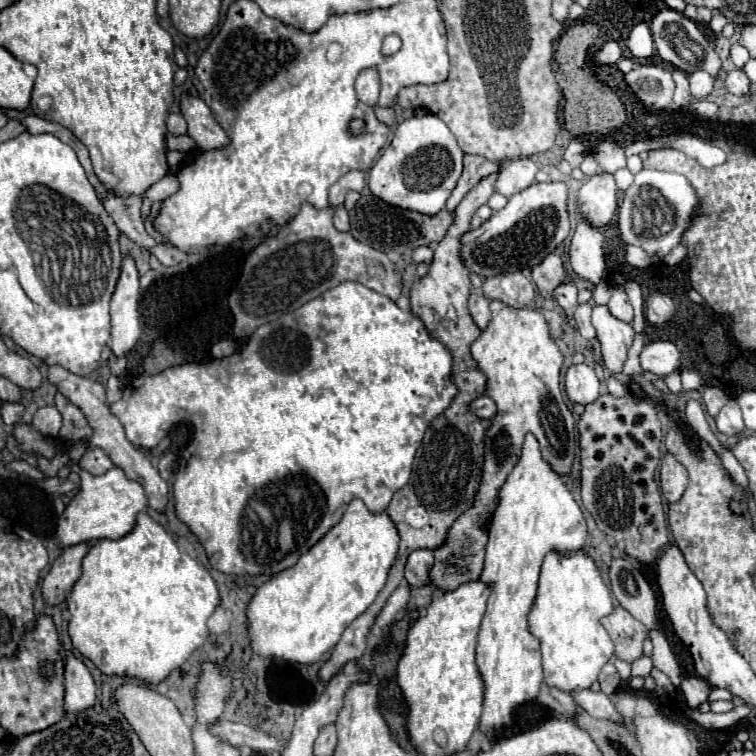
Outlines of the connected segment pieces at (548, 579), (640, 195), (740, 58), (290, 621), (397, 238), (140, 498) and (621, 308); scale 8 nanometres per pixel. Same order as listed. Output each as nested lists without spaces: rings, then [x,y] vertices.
[[[551,550],[545,556],[539,576],[537,598],[533,604],[533,612],[529,614],[529,630],[541,640],[543,672],[545,672],[545,682],[549,686],[571,692],[571,690],[589,688],[597,680],[601,668],[613,656],[613,642],[601,624],[601,618],[607,616],[609,612],[613,612],[613,598],[591,556],[587,556],[585,552],[563,554],[557,550]]]
[[[643,168],[635,174],[633,184],[625,190],[625,200],[619,208],[619,230],[625,244],[641,246],[649,254],[667,256],[673,246],[681,244],[685,230],[701,206],[701,196],[683,174],[659,172]]]
[[[735,40],[735,42],[731,44],[731,60],[733,60],[733,64],[735,64],[737,68],[743,68],[749,58],[751,58],[751,56],[749,56],[747,48]]]
[[[351,500],[341,522],[335,524],[311,550],[307,550],[295,566],[275,574],[257,588],[251,604],[247,606],[247,618],[251,624],[249,634],[253,638],[251,648],[259,656],[273,656],[289,662],[311,664],[321,660],[321,656],[339,642],[345,628],[375,602],[387,582],[391,566],[395,564],[397,550],[399,532],[389,514],[369,512],[363,500]]]
[[[363,194],[359,198],[355,208],[349,212],[349,218],[351,218],[353,238],[359,240],[361,244],[367,244],[381,252],[391,252],[391,250],[407,252],[407,250],[415,250],[417,246],[423,246],[423,244],[427,246],[429,242],[441,242],[441,238],[445,236],[447,228],[453,222],[451,212],[441,210],[435,216],[425,216],[419,212],[409,212],[409,210],[389,206],[371,194]]]
[[[115,466],[101,476],[93,476],[89,472],[81,472],[81,490],[65,508],[63,516],[57,520],[57,538],[59,546],[75,546],[87,540],[119,540],[127,536],[135,524],[137,514],[147,508],[147,496],[139,482],[129,480],[125,472]]]
[[[613,292],[611,300],[609,300],[609,312],[617,318],[617,320],[623,320],[627,324],[633,324],[633,306],[627,298],[625,292]]]

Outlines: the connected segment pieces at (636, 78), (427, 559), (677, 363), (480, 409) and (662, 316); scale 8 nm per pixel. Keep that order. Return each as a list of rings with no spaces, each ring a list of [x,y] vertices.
[[[653,64],[635,66],[629,74],[625,74],[625,80],[645,108],[661,110],[673,100],[675,94],[673,76],[669,70],[661,66]]]
[[[415,550],[409,554],[407,566],[405,566],[405,580],[413,586],[413,588],[421,588],[427,586],[431,582],[429,578],[429,570],[433,566],[433,552],[431,550]]]
[[[659,340],[643,348],[641,366],[657,376],[669,376],[681,368],[681,352],[669,340]]]
[[[481,396],[471,404],[471,410],[479,418],[493,418],[497,414],[497,406],[489,396]]]
[[[651,294],[645,302],[647,304],[645,304],[643,312],[645,312],[647,324],[663,326],[663,324],[673,320],[677,306],[675,306],[675,302],[669,296],[665,296],[665,294]]]

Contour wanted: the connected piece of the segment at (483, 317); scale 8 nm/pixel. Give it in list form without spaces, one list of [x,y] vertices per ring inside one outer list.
[[[471,294],[469,296],[469,312],[475,320],[475,324],[485,330],[489,320],[491,320],[491,310],[489,310],[489,300],[485,296],[477,296],[477,294]]]

